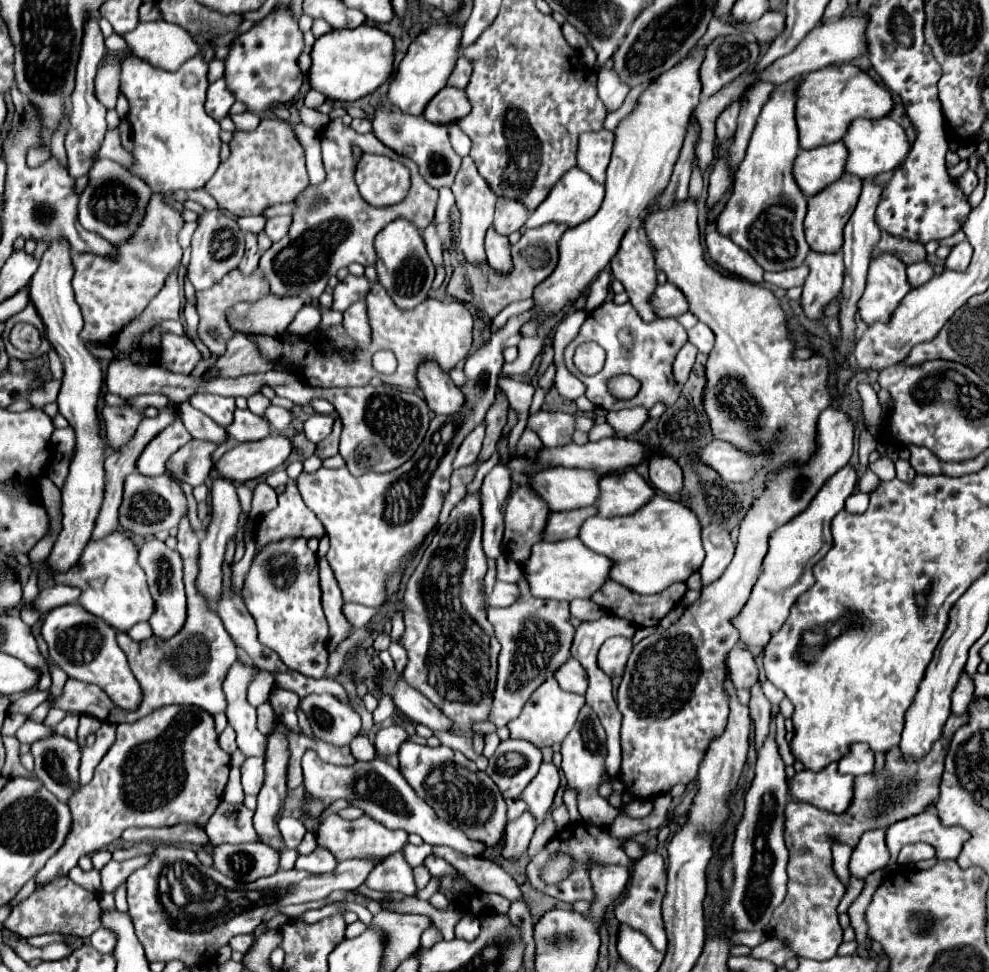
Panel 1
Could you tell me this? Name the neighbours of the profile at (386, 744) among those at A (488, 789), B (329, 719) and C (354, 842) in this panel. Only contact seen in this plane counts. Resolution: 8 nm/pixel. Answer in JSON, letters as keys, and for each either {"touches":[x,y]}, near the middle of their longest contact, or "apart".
{"A":{"touches":[400,745]},"B":"apart","C":"apart"}

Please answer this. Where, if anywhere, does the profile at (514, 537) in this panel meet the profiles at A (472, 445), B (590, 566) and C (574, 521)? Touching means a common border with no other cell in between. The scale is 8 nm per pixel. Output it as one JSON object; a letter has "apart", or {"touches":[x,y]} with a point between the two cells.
{"A":"apart","B":{"touches":[530,552]},"C":{"touches":[544,525]}}

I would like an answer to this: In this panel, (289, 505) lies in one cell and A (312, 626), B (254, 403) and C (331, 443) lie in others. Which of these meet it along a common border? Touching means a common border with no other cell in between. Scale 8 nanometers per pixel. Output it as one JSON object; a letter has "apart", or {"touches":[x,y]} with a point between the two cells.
{"A":{"touches":[282,539]},"B":"apart","C":"apart"}

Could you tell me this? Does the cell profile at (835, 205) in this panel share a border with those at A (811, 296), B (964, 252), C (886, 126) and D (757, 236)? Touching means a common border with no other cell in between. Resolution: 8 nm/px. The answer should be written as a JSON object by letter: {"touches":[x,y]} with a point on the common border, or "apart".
{"A":{"touches":[825,252]},"B":"apart","C":{"touches":[853,174]},"D":{"touches":[803,225]}}

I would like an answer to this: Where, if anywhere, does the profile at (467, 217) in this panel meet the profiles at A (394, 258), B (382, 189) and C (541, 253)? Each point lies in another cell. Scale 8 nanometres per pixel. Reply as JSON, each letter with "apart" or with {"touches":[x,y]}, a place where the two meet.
{"A":"apart","B":"apart","C":{"touches":[473,264]}}

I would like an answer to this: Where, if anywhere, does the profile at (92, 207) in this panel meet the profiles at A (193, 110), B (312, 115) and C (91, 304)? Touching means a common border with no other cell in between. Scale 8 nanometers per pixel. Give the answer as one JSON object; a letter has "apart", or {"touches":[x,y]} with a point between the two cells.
{"A":{"touches":[138,178]},"B":"apart","C":{"touches":[138,223]}}

